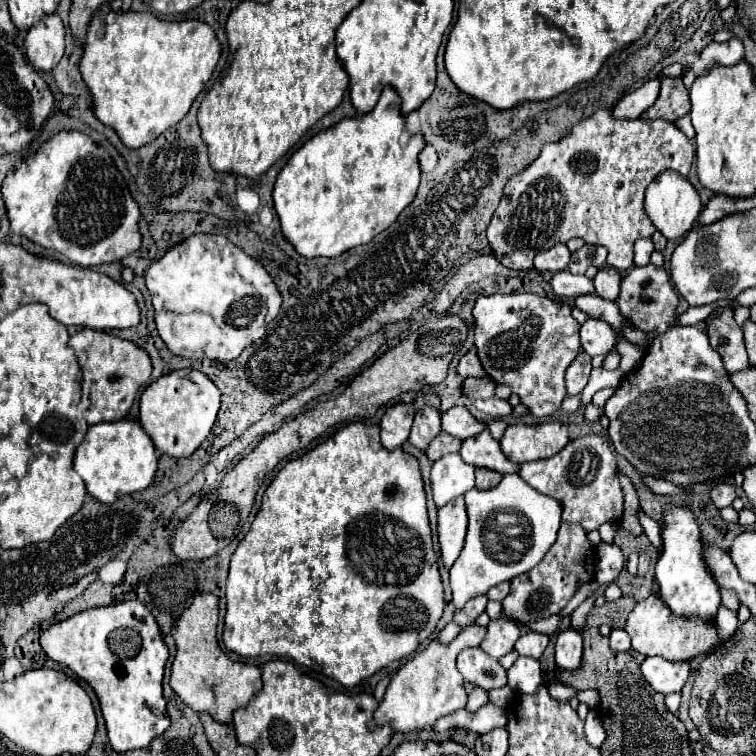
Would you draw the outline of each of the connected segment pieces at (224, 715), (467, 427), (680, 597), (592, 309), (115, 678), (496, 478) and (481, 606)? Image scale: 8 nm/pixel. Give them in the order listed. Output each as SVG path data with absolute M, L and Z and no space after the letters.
M197 595L187 611L175 621L171 637L177 645L171 665L171 689L185 705L197 713L209 713L219 723L231 723L231 715L239 707L247 707L261 689L261 669L247 663L231 661L217 643L217 597Z
M451 407L441 415L441 431L451 437L459 437L461 441L477 435L483 429L485 425L479 423L465 407Z
M667 505L663 521L665 551L655 565L655 581L659 585L661 601L671 609L673 617L683 619L715 619L721 597L711 573L701 557L701 535L695 523L695 515L687 507Z
M589 293L589 295L575 297L573 307L577 307L579 311L587 313L593 319L607 321L619 333L623 319L621 319L621 313L619 313L619 307L617 307L615 301L605 301L605 299L599 299L599 295Z
M115 603L109 607L97 607L77 613L43 631L41 647L49 659L69 667L79 679L91 685L101 705L109 743L111 747L115 747L115 751L123 753L133 749L147 749L155 737L163 735L169 729L169 715L161 689L163 669L169 651L161 641L159 627L155 627L155 619L151 619L151 613L147 611L147 607L143 607L143 603Z
M477 469L475 477L477 477L475 481L477 489L493 489L495 485L499 485L503 475L499 475L497 471L489 471L489 469Z
M481 595L481 599L471 599L471 603L467 603L463 609L455 609L455 615L453 615L453 621L463 629L467 629L469 625L475 623L475 619L485 611L485 605L487 605L487 597Z

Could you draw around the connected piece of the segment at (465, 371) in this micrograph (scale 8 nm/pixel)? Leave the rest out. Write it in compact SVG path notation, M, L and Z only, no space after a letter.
M475 349L467 351L457 365L457 375L461 377L483 377L483 367L479 367L479 359L475 355Z

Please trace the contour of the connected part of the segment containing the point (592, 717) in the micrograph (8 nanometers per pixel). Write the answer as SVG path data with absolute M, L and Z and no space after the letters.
M590 710L584 724L586 740L596 748L600 748L606 738L606 733L601 723L601 719L594 710Z

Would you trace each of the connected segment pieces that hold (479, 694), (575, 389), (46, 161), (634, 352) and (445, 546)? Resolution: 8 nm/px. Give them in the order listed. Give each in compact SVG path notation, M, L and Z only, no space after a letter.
M475 689L475 691L469 695L465 709L470 712L475 712L488 702L488 691L485 691L485 689Z
M583 351L579 353L579 359L575 359L575 363L571 363L571 367L567 369L567 395L581 395L587 381L589 381L589 373L591 373L591 357Z
M57 131L3 181L11 231L59 251L79 267L125 259L141 249L141 209L109 153L81 131Z
M619 337L619 347L617 353L621 355L621 371L633 371L635 367L639 367L639 359L643 359L643 351L635 349L629 341L625 341L623 337Z
M463 497L441 507L437 517L439 517L437 531L439 531L441 561L449 569L455 563L455 559L459 557L463 543L465 543L465 533L467 533L467 513L463 507Z

